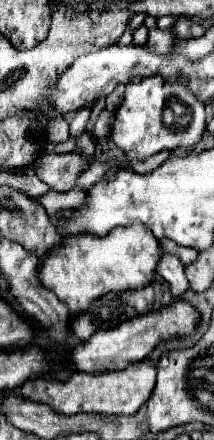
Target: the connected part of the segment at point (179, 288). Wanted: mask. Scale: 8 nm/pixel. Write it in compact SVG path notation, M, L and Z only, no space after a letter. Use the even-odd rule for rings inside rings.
M165 254L163 260L159 262L159 268L157 268L157 274L161 274L169 286L171 286L171 294L175 298L179 298L181 294L185 294L189 290L189 280L185 276L185 264L177 258L177 256L171 256L171 254Z

